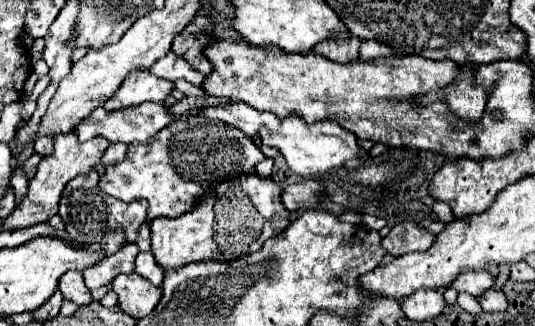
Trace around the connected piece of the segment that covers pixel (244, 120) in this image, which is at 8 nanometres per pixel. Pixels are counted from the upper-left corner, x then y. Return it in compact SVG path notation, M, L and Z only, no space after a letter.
M222 102L222 104L214 106L214 120L240 128L250 138L254 134L258 134L258 130L262 126L268 128L270 132L278 132L280 122L282 122L278 116L274 116L270 112L254 110L252 106L248 106L244 102Z

